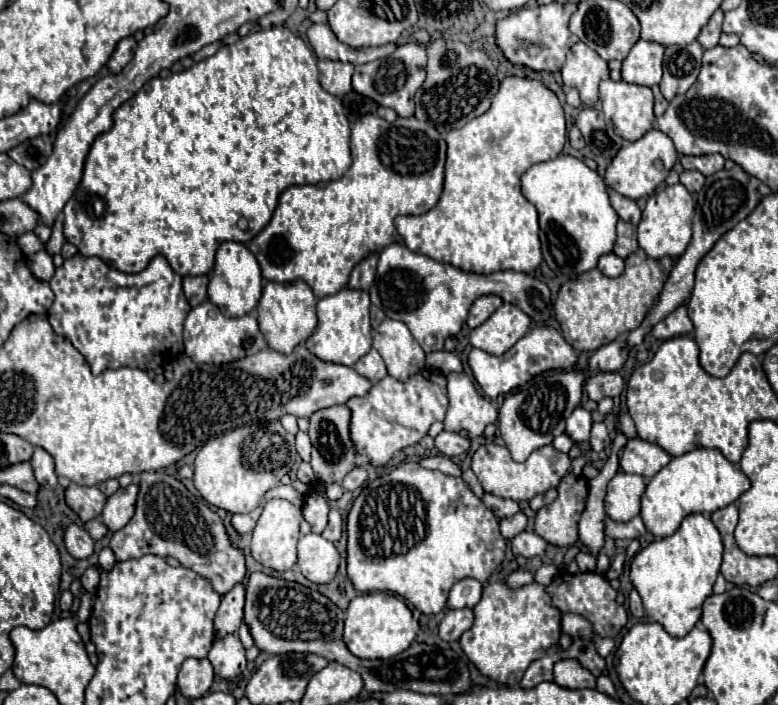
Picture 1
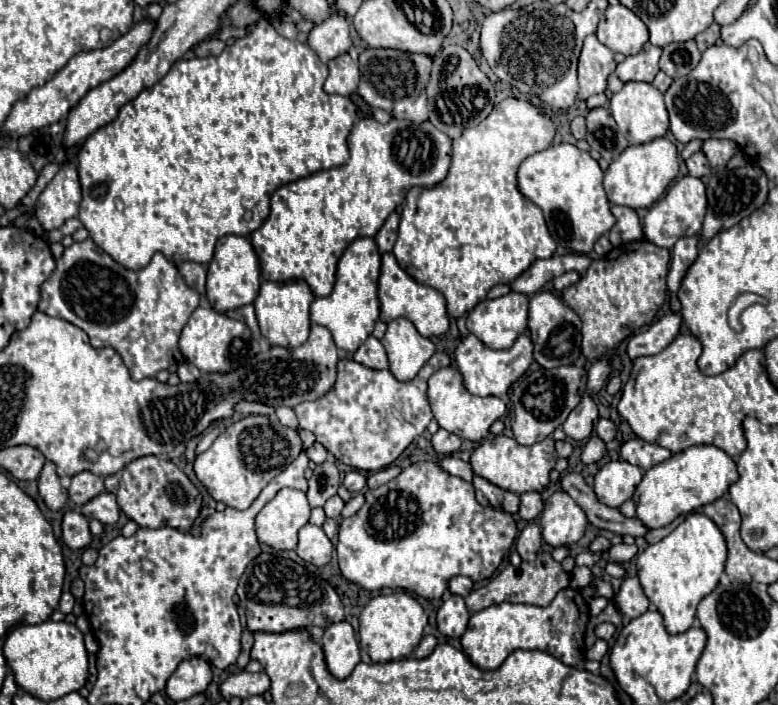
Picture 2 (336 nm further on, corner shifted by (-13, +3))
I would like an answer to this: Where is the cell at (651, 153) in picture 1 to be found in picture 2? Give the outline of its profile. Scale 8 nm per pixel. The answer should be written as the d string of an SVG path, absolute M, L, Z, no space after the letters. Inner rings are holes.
M659 137L643 145L629 145L607 167L603 177L603 187L605 187L609 203L613 205L623 205L631 209L651 207L665 193L669 183L677 177L677 171L679 171L679 155L675 145L669 139Z

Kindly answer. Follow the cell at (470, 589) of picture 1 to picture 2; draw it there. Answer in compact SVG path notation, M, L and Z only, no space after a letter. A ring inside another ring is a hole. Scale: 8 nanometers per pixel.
M457 575L457 577L453 577L453 579L449 581L449 591L455 593L455 595L467 597L471 589L473 589L473 581L471 581L469 577L461 577L461 575Z

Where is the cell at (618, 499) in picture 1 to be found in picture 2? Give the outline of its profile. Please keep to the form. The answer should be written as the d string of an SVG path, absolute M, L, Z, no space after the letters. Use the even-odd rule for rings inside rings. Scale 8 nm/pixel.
M623 459L605 463L593 477L593 489L597 499L607 507L619 507L633 497L635 487L643 479L643 471Z

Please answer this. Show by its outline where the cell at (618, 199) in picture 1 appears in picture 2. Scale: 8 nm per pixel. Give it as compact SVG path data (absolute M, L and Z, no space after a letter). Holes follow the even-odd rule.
M613 205L611 213L617 219L617 223L609 231L609 241L611 241L613 247L619 247L619 245L629 243L629 241L643 239L643 229L641 229L639 217L637 217L637 213L633 209L621 207L621 205Z

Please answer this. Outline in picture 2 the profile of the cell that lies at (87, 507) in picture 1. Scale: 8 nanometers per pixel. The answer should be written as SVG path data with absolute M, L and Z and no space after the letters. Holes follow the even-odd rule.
M81 471L77 473L73 479L71 479L71 485L69 485L69 499L81 507L83 503L91 501L95 495L103 493L105 491L105 485L103 485L103 477L99 475L93 475L91 471Z

